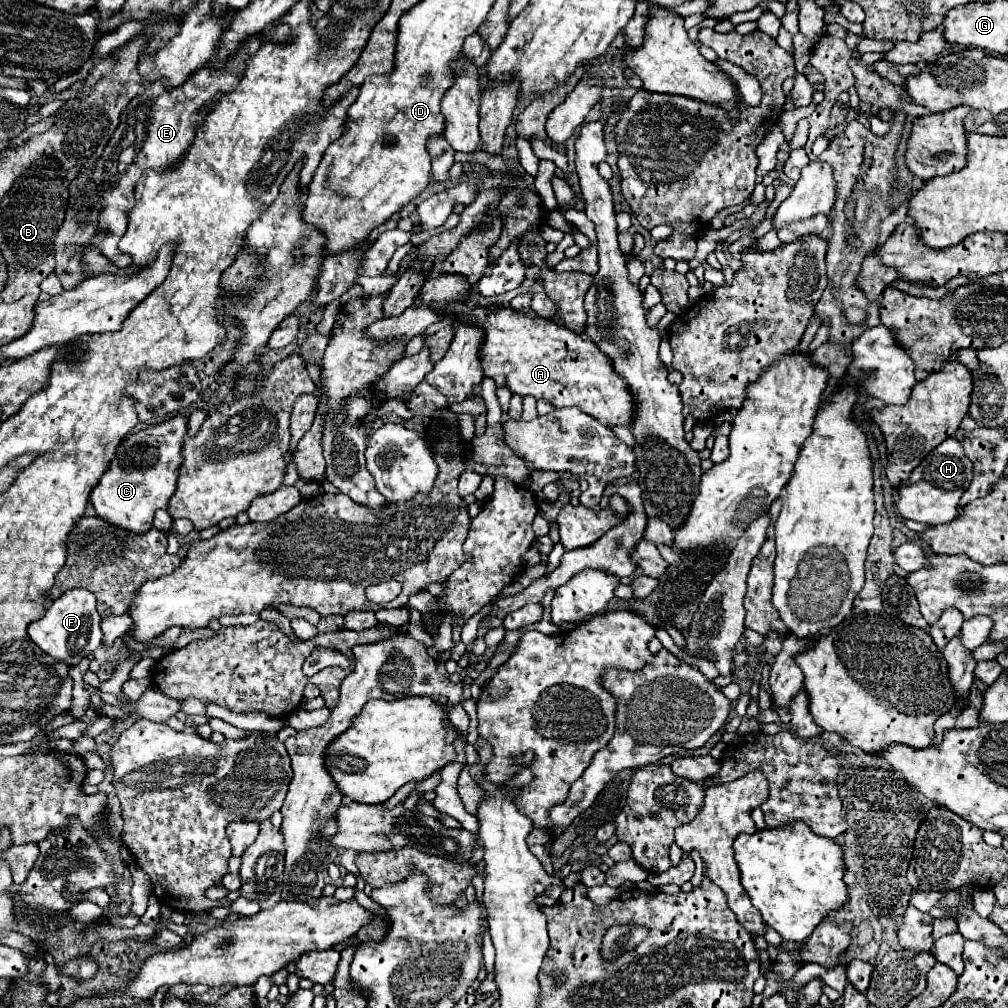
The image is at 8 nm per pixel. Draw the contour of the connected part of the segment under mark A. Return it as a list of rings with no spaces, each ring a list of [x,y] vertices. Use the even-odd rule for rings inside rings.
[[[429,274],[419,292],[417,304],[431,304],[437,310],[451,306],[453,314],[457,314],[461,322],[471,322],[485,330],[481,364],[485,376],[493,378],[497,386],[507,386],[519,396],[543,398],[555,408],[577,406],[609,428],[631,426],[635,418],[635,398],[629,392],[627,382],[615,374],[611,358],[601,354],[589,338],[583,338],[553,320],[523,316],[513,308],[501,308],[495,314],[483,306],[469,308],[465,304],[467,298],[469,286],[463,276]]]

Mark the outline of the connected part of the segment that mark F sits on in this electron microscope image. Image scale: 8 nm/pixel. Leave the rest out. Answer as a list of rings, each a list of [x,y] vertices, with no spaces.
[[[73,588],[53,600],[47,608],[45,616],[31,622],[27,628],[27,636],[51,658],[65,662],[67,666],[77,666],[83,658],[89,658],[93,650],[101,644],[101,616],[95,610],[95,596],[83,588]]]

